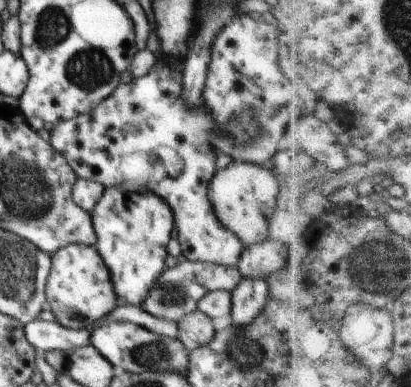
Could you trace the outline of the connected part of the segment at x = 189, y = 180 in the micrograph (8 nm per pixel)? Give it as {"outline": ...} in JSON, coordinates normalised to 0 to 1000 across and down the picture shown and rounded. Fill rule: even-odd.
{"outline":[[[384,155],[377,178],[316,214],[292,214],[290,225],[236,276],[190,297],[168,313],[131,320],[122,341],[122,372],[141,390],[192,460],[246,473],[253,486],[302,481],[302,494],[328,499],[377,499],[421,545],[431,612],[443,659],[472,677],[509,677],[543,690],[577,690],[591,633],[572,602],[547,592],[518,550],[509,525],[506,478],[523,452],[528,339],[518,328],[518,297],[487,269],[465,282],[445,261],[440,158]]]}

